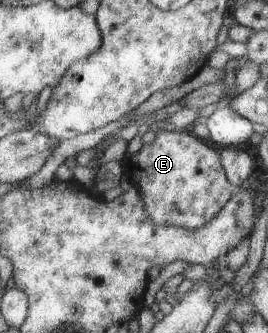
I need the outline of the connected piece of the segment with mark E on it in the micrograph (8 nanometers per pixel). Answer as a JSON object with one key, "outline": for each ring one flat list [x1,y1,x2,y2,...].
{"outline":[[160,128,157,130,156,140,151,145,142,145,141,150,134,157,125,156,121,162,123,174,128,176,134,186,143,193,148,216,157,225,174,225,190,230,200,228,216,218,236,190,224,174,218,152,182,129,167,131]]}

